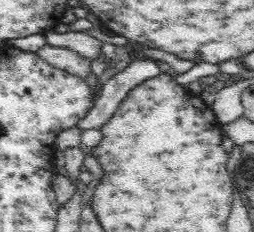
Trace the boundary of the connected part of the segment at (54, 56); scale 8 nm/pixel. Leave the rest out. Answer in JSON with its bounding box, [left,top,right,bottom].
[37,44,92,79]

